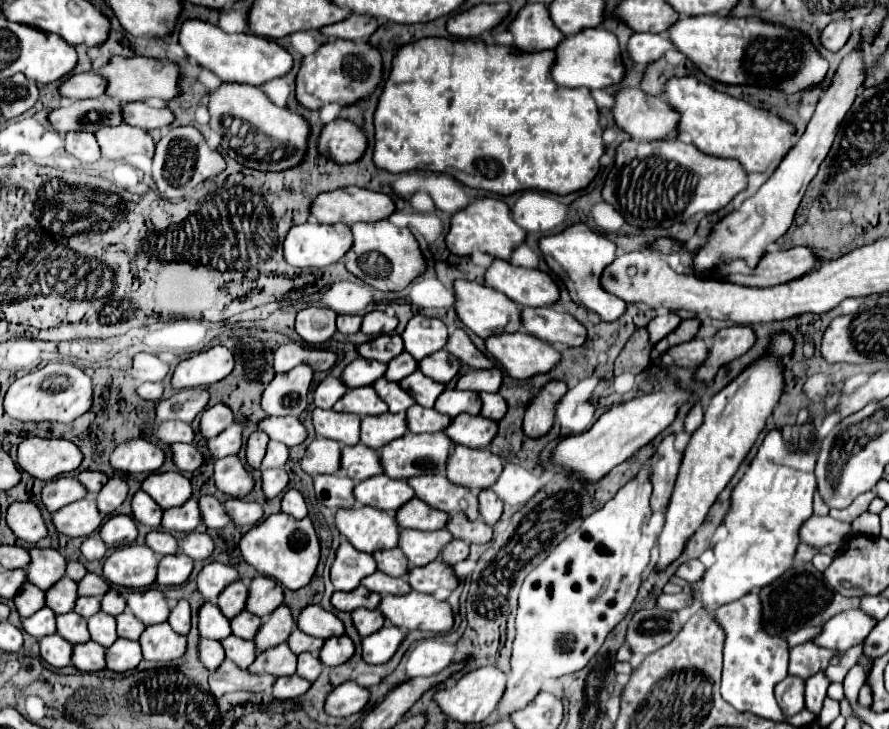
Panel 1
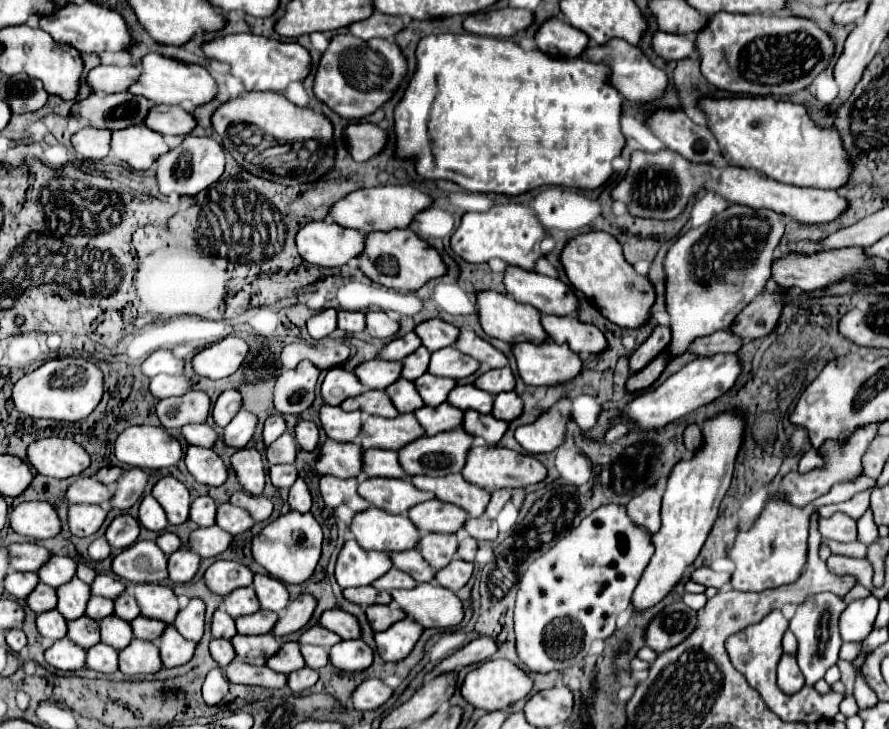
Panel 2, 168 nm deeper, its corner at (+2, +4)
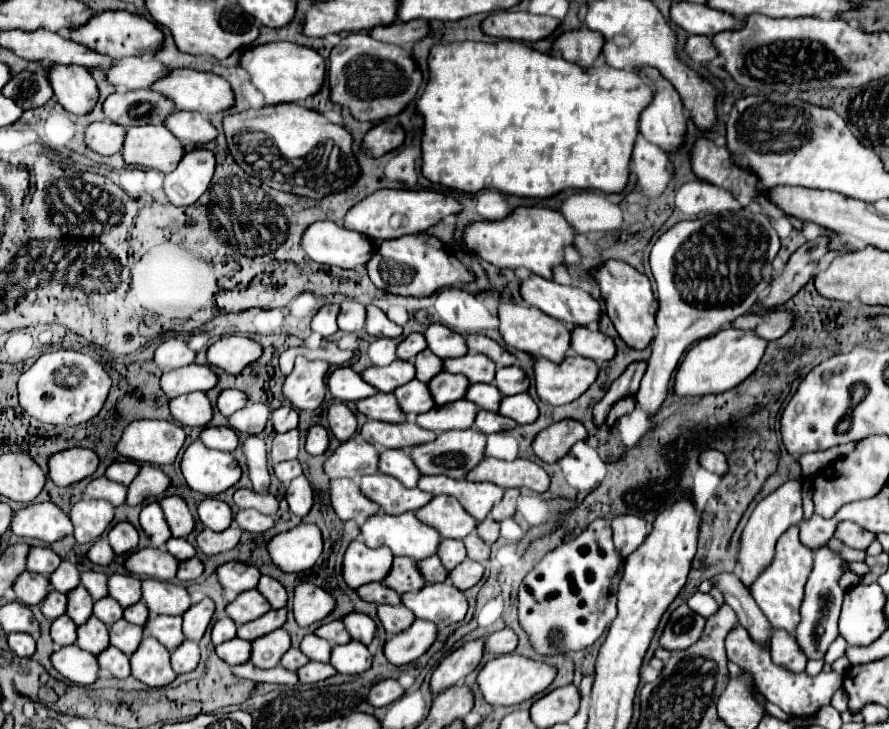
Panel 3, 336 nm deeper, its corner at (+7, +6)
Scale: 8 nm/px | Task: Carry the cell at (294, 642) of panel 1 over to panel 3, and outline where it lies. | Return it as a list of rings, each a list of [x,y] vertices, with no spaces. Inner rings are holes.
[[[333,621],[333,623],[325,623],[315,631],[317,637],[327,639],[333,645],[341,645],[341,643],[349,643],[351,637],[345,633],[345,625],[341,621]]]

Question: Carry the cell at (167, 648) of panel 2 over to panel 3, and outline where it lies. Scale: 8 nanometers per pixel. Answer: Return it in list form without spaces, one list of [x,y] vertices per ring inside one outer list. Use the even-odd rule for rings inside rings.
[[[183,641],[173,653],[171,653],[171,667],[177,673],[187,673],[197,667],[199,661],[199,647],[193,641]]]

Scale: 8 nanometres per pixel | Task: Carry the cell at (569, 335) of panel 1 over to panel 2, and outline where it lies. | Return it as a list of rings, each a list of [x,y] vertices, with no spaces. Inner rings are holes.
[[[542,315],[542,327],[556,343],[566,343],[576,353],[600,353],[608,347],[608,341],[594,325],[582,323],[578,317],[554,317]]]

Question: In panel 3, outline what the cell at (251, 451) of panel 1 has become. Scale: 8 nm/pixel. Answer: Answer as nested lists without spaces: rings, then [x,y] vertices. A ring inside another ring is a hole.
[[[283,405],[283,407],[279,407],[279,409],[273,411],[271,421],[273,421],[275,433],[285,433],[285,431],[297,427],[297,423],[299,423],[299,413],[295,413],[293,407]]]

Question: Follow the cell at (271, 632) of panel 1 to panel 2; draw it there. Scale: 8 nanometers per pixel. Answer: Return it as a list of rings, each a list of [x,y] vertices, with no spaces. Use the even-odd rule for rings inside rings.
[[[302,593],[300,597],[296,597],[294,601],[288,603],[286,611],[278,619],[278,623],[276,623],[276,627],[274,627],[272,633],[276,637],[282,637],[282,635],[288,635],[288,633],[294,633],[294,631],[302,629],[310,621],[314,609],[316,609],[314,595]]]

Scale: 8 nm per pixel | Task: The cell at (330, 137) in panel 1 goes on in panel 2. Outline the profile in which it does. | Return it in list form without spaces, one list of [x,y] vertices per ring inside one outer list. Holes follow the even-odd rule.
[[[374,123],[348,125],[344,135],[348,139],[348,147],[350,147],[350,153],[352,153],[354,161],[368,161],[368,159],[372,159],[388,143],[386,131],[380,129]]]

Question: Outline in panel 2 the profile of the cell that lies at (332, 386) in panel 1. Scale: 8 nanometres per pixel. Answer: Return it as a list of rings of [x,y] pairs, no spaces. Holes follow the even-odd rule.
[[[332,367],[332,369],[328,369],[328,373],[322,381],[320,393],[322,393],[324,403],[340,405],[344,399],[364,393],[364,387],[352,371],[346,371],[342,367]]]

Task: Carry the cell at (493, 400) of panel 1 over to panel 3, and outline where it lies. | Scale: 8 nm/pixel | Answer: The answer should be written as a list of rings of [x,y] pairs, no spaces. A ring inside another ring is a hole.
[[[519,393],[511,397],[503,397],[499,405],[499,413],[505,417],[511,417],[517,423],[533,423],[539,415],[535,401],[529,397],[529,393]]]

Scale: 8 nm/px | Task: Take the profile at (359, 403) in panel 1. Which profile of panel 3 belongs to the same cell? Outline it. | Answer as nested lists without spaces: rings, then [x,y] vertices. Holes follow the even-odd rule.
[[[375,393],[367,399],[357,401],[355,407],[367,419],[377,419],[385,423],[403,423],[407,419],[405,413],[399,409],[393,393]]]

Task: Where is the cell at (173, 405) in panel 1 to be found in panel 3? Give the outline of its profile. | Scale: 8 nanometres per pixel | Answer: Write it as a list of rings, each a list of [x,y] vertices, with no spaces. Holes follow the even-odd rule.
[[[193,391],[171,399],[169,411],[179,425],[189,427],[205,427],[213,417],[211,403],[203,391]]]

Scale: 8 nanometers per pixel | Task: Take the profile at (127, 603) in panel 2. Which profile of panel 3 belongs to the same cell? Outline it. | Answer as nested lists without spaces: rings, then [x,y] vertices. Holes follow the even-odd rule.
[[[137,601],[137,603],[133,603],[131,607],[127,607],[127,609],[123,611],[123,617],[125,617],[125,621],[129,621],[129,623],[143,625],[143,621],[147,621],[147,607],[145,607],[141,601]]]

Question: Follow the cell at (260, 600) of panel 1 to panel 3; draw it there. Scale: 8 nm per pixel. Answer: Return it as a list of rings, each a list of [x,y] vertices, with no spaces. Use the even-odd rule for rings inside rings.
[[[261,575],[259,585],[257,585],[257,591],[271,603],[273,609],[279,609],[279,607],[285,607],[285,605],[287,605],[285,587],[283,587],[277,579],[273,579],[273,577]]]

